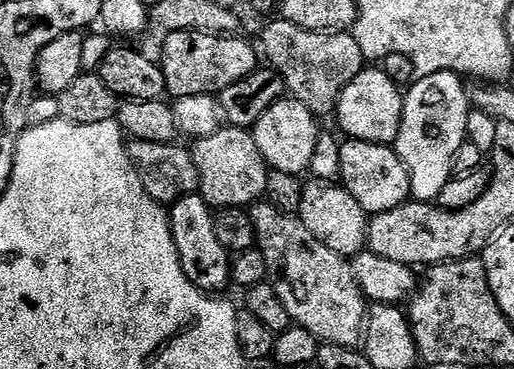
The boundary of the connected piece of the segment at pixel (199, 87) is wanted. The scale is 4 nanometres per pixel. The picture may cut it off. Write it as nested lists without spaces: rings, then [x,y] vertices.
[[[189,30],[167,33],[163,41],[163,57],[161,56],[167,93],[175,99],[206,93],[218,95],[225,91],[225,87],[241,83],[241,79],[260,68],[261,57],[256,46],[254,49],[249,42],[242,41],[240,37],[192,33]]]

